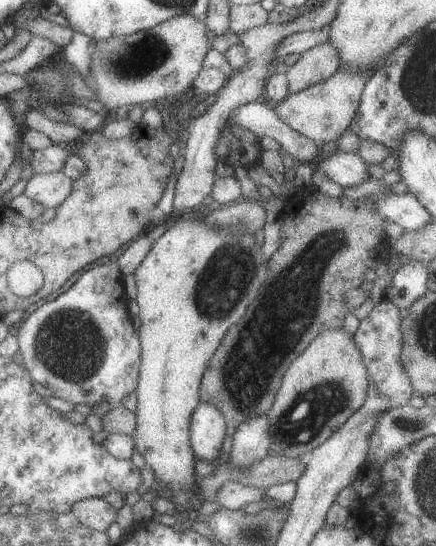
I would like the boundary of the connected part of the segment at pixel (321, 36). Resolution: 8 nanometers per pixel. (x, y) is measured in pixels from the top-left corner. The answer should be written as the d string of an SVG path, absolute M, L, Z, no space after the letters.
M327 26L319 31L301 31L292 34L277 45L275 60L284 59L289 54L306 53L316 46L329 42L331 29L332 26Z

